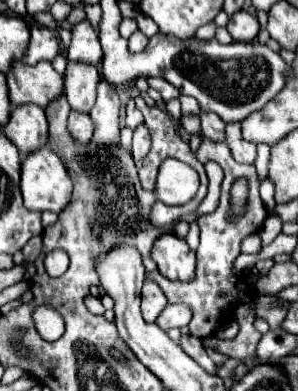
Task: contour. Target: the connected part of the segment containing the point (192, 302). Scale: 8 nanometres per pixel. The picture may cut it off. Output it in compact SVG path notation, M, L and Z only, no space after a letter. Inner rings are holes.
M204 138L196 156L202 162L214 160L224 170L224 182L222 182L222 194L220 194L218 208L212 214L206 214L206 216L198 218L198 224L200 224L200 246L196 250L196 260L198 260L196 274L194 274L192 280L180 282L180 280L164 278L158 270L152 270L152 272L146 274L146 280L156 282L162 288L162 292L168 298L168 304L186 304L192 310L192 320L188 324L190 336L194 336L194 338L208 338L210 334L214 334L222 326L224 318L228 314L232 314L236 306L240 306L244 302L256 300L254 298L256 288L252 286L252 282L242 272L234 270L234 260L240 256L240 242L248 234L260 230L260 226L264 224L264 220L268 216L268 210L266 210L266 206L264 206L264 202L262 202L260 194L258 194L258 184L260 182L258 182L256 168L254 166L246 166L246 164L238 164L232 158L232 154L230 154L226 144L216 144L216 142L210 142L210 140ZM240 176L246 176L248 182L250 182L248 210L246 210L246 214L238 222L226 222L226 214L228 214L228 206L230 206L230 202L228 202L230 200L230 186Z

